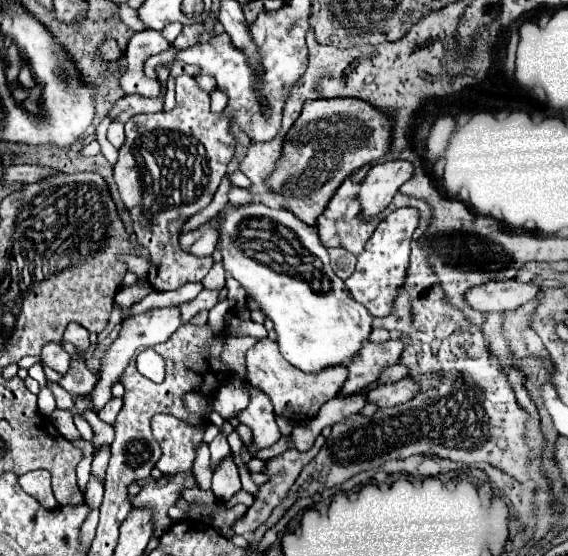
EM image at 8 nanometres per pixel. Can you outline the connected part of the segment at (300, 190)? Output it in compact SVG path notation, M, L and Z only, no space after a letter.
M307 100L301 116L283 140L275 170L265 178L267 186L283 196L285 206L305 224L315 224L339 184L357 168L387 154L391 142L391 122L385 114L363 100Z

